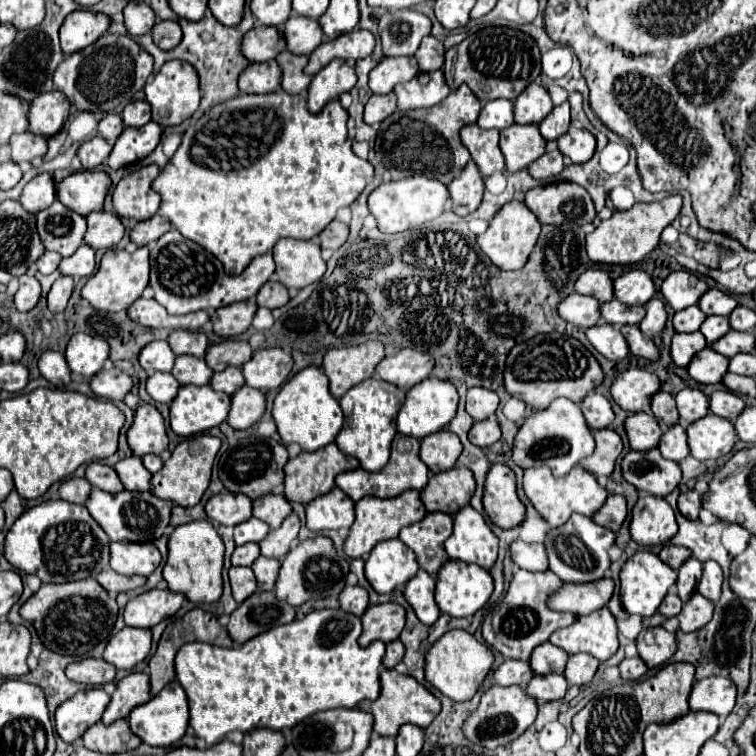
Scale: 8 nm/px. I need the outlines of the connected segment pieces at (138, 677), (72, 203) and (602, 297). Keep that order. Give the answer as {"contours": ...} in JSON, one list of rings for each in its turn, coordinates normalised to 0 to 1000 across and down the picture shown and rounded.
{"contours":[[[[173,889],[171,894],[165,894],[155,905],[155,913],[147,918],[147,929],[144,929],[142,939],[136,942],[134,955],[136,958],[149,958],[157,950],[168,950],[171,942],[179,934],[192,931],[192,929],[200,926],[197,910],[200,910],[200,902],[197,902],[194,892]]],[[[110,225],[91,230],[75,243],[75,262],[97,280],[115,286],[118,280],[136,278],[136,265],[147,249],[147,235],[139,228]]],[[[779,354],[763,368],[761,386],[774,389],[774,392],[784,392],[792,399],[806,399],[811,394],[811,373],[803,365],[803,360],[790,357],[790,354]]]]}

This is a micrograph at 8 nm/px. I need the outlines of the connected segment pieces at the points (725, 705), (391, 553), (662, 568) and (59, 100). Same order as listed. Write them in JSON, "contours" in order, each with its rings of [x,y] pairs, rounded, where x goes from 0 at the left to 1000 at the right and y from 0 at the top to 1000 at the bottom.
{"contours":[[[[938,894],[927,902],[919,902],[911,921],[911,937],[943,942],[956,952],[970,939],[972,921],[975,921],[975,910],[964,897]]],[[[528,712],[501,717],[501,720],[491,728],[488,738],[483,741],[483,762],[485,762],[488,772],[493,775],[493,780],[501,783],[501,786],[520,783],[525,775],[538,772],[538,770],[552,759],[552,754],[554,754],[554,743],[552,743],[549,730],[546,730],[541,722],[536,722]]],[[[853,728],[843,730],[821,751],[821,799],[832,812],[845,812],[851,817],[858,817],[869,810],[872,799],[893,772],[896,772],[896,757],[888,749],[882,749],[872,735],[861,730]]],[[[78,119],[49,127],[38,143],[38,172],[49,180],[73,180],[91,156],[91,132]]]]}

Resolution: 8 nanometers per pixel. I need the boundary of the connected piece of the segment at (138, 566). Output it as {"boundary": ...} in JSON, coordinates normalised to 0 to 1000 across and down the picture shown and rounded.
{"boundary":[[[147,717],[147,751],[165,762],[197,762],[213,746],[202,717]]]}

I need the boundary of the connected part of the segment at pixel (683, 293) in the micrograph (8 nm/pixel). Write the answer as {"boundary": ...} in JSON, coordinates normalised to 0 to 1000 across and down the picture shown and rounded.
{"boundary":[[[901,357],[901,360],[888,360],[877,370],[874,389],[890,410],[903,410],[914,402],[922,402],[922,397],[935,381],[938,378],[925,365],[919,365],[917,360]]]}

